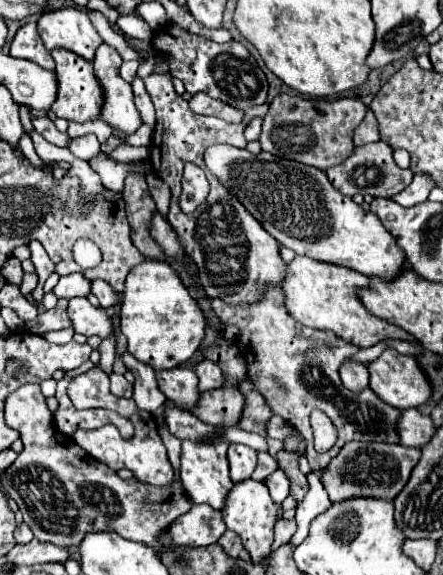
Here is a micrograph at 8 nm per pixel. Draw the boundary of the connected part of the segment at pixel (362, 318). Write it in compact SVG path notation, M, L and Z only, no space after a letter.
M296 256L292 262L286 264L282 292L286 296L288 312L298 322L318 328L318 330L330 330L342 340L348 340L360 348L374 346L376 342L386 340L386 338L414 340L402 328L396 328L394 324L388 324L386 320L372 316L362 306L362 302L356 298L356 290L366 284L368 284L368 276L360 272L352 272L350 268L338 266L338 264L324 264L322 260L312 260L308 256Z

